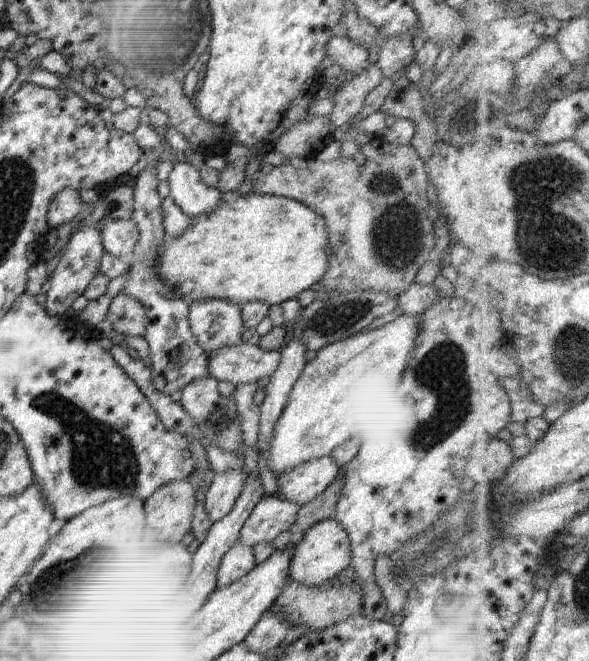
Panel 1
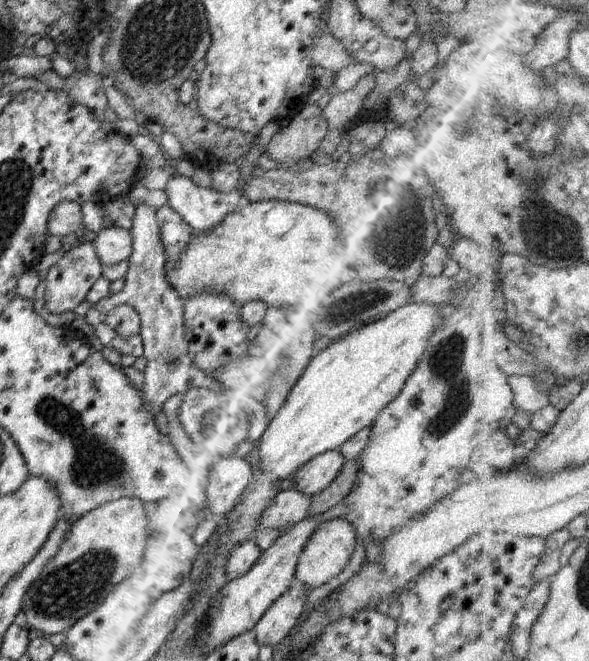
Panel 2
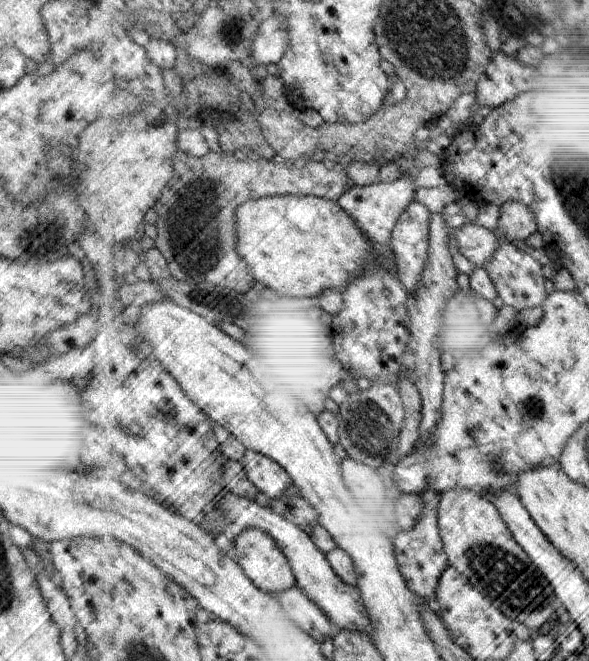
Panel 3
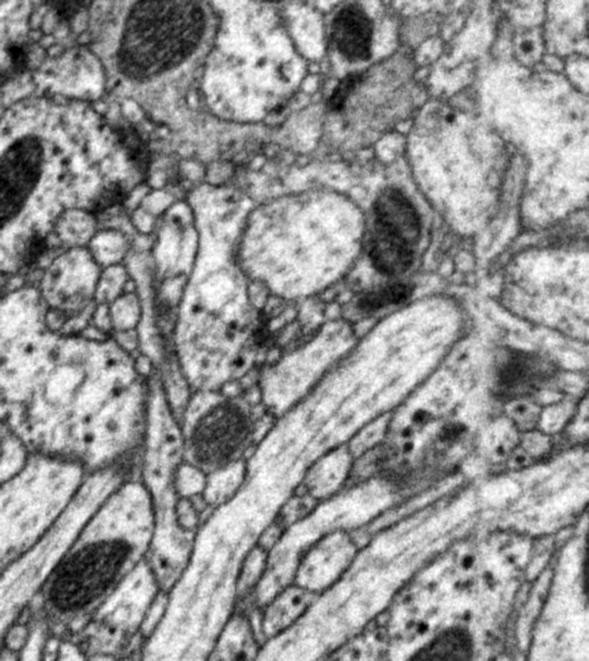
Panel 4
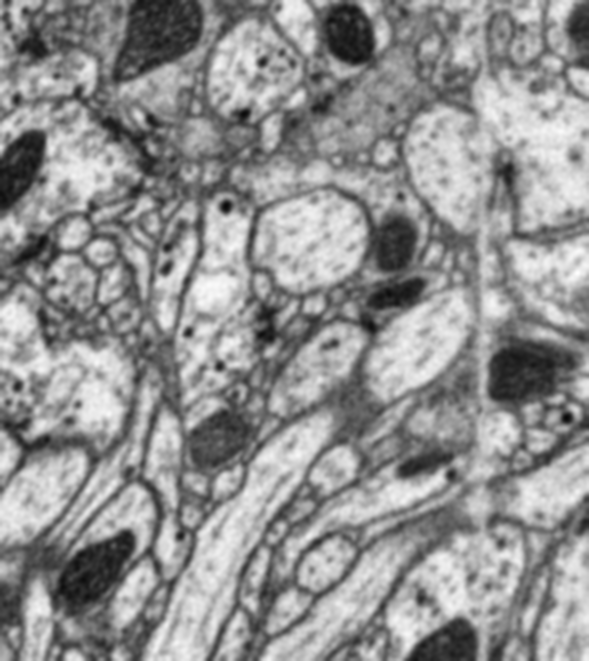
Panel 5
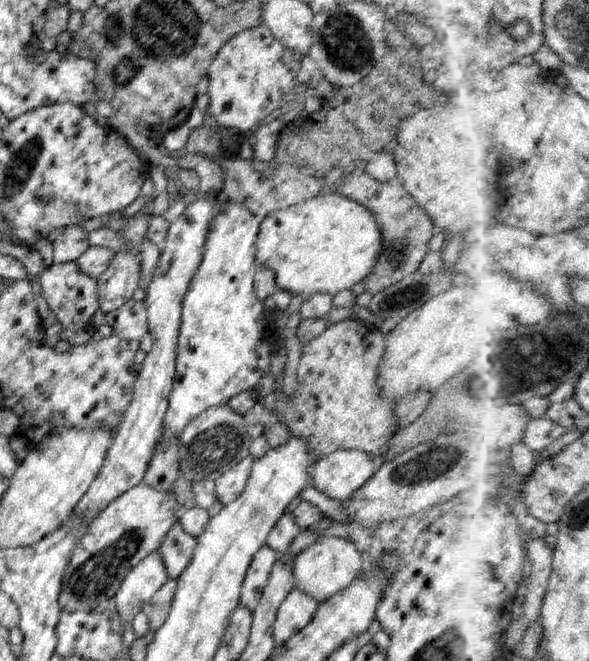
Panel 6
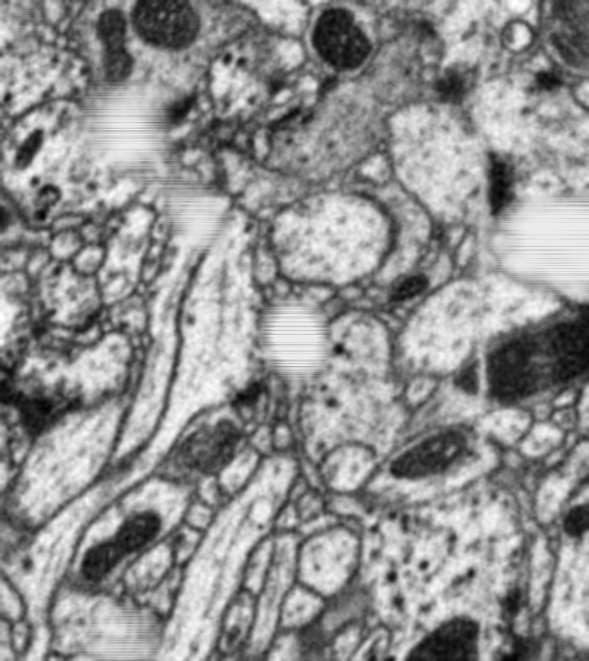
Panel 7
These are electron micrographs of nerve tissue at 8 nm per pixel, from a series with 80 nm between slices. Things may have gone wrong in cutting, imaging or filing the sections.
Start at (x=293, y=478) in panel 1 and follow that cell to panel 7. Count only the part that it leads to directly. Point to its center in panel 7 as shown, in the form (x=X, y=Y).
(x=346, y=470)

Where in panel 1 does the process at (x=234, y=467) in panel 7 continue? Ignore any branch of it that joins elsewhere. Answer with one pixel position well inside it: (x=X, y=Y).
(x=226, y=487)

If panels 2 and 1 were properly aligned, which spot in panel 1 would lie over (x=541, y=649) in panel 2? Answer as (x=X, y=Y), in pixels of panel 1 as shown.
(x=538, y=654)

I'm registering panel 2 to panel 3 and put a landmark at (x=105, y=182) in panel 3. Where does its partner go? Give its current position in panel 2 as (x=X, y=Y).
(x=486, y=177)

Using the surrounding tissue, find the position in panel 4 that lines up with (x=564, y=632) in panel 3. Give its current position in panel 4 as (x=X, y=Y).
(x=24, y=632)

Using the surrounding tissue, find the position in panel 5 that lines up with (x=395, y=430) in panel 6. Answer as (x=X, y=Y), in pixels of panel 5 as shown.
(x=395, y=424)

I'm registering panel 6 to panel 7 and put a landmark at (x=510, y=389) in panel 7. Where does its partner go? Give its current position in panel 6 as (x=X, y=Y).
(x=507, y=383)

